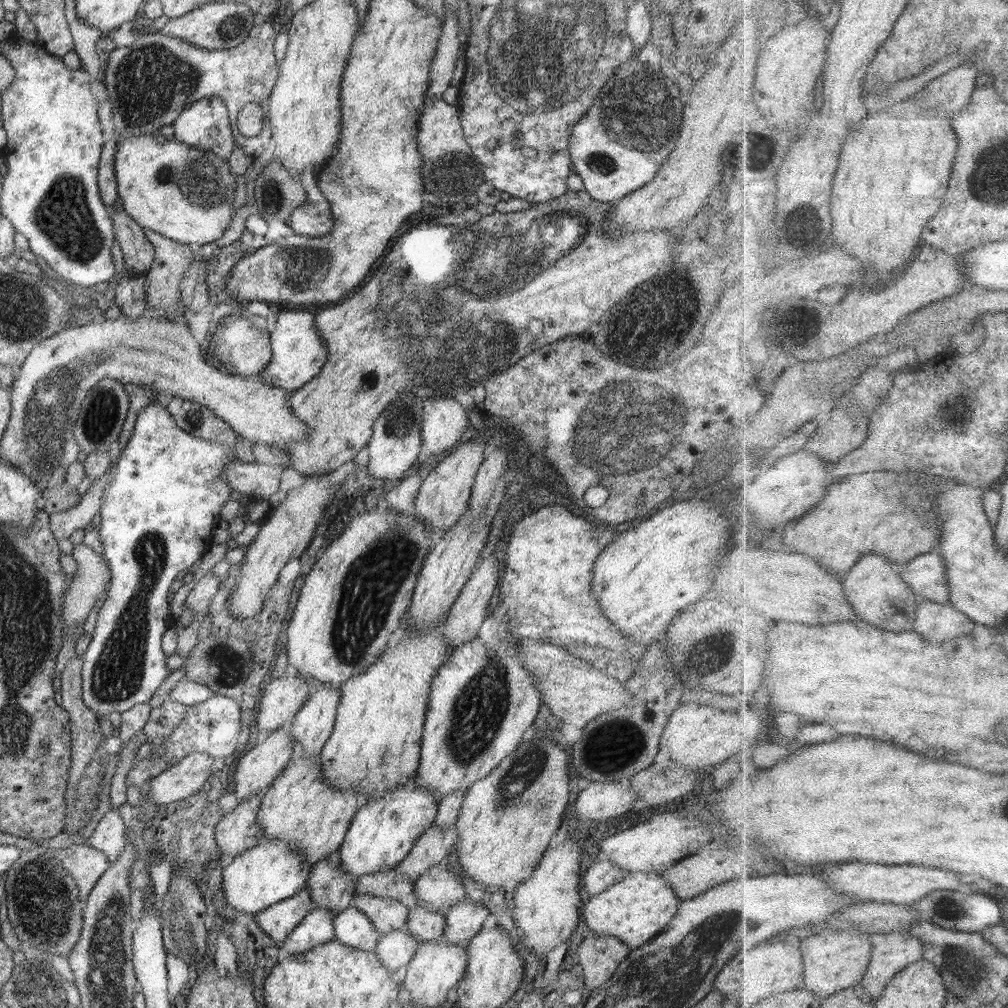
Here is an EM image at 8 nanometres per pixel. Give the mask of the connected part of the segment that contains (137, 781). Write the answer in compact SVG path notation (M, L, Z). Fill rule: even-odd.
M213 694L204 702L188 706L185 711L185 718L166 735L166 741L162 745L162 755L148 755L137 762L126 776L126 786L140 786L146 780L158 776L162 771L170 768L178 760L186 758L190 752L202 752L210 754L214 759L226 759L226 756L234 754L238 746L240 736L241 716L237 698Z

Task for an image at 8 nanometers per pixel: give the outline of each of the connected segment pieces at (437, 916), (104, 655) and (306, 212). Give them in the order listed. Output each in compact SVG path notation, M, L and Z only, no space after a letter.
M415 903L409 907L409 910L404 928L414 935L420 944L442 938L446 924L444 912L430 911Z
M154 399L150 401L148 405L138 413L136 417L136 425L134 425L134 432L126 447L120 452L118 457L116 470L112 471L112 479L110 483L106 485L106 491L102 495L102 505L100 505L100 512L98 514L95 523L99 523L100 529L97 531L100 534L100 540L104 548L104 559L107 561L109 572L111 573L110 593L106 602L102 606L102 609L97 615L97 622L92 632L92 639L88 650L83 655L83 664L81 670L81 686L82 686L82 700L84 704L88 706L89 710L92 710L98 717L112 717L116 718L120 716L122 712L131 710L136 704L144 704L150 702L154 693L160 692L160 686L162 682L170 676L170 670L166 667L167 656L161 650L162 638L164 632L168 628L173 628L175 620L172 618L171 610L169 609L168 593L171 593L171 585L174 580L177 580L182 572L186 572L187 568L190 568L196 560L200 560L203 555L209 549L212 543L212 532L215 526L221 521L220 510L224 508L224 505L230 500L230 494L235 492L226 479L222 477L224 468L233 462L232 457L228 457L228 449L220 443L220 441L207 441L202 438L196 437L196 435L182 430L178 427L172 414L168 412L166 408L165 399Z
M307 200L292 212L292 216L288 216L288 225L296 235L312 239L327 237L332 231L334 221L327 200L322 202Z

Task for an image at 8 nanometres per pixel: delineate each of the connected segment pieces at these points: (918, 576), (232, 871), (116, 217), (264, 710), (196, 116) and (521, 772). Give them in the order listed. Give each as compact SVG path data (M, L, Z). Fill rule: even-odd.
M935 551L918 556L903 566L904 581L920 596L938 604L950 604L952 590L946 559Z
M262 839L260 844L236 856L228 867L220 868L222 878L218 885L222 886L224 900L230 906L246 914L256 914L268 908L268 905L290 899L298 894L305 887L312 868L311 864L305 862L305 856L298 847L290 847L284 839Z
M110 206L110 218L114 223L115 241L121 246L124 272L128 275L147 273L152 267L156 250L147 240L143 229L124 209Z
M298 674L272 679L260 699L258 730L269 733L290 723L308 699L309 684Z
M212 96L198 100L189 108L182 110L172 124L175 141L200 149L200 151L212 151L219 158L228 160L235 147L232 124L229 119L228 108L220 97Z
M548 732L537 734L528 744L521 742L496 769L476 780L467 790L460 807L461 814L454 822L457 840L453 845L465 878L484 883L484 887L490 890L504 890L509 881L523 883L534 873L570 802L570 758L564 743L560 742L559 736Z

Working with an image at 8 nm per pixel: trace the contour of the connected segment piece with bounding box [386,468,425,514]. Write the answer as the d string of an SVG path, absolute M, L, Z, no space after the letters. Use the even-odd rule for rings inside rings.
M425 468L394 483L394 488L386 495L388 511L402 511L408 514L416 512L416 496L424 481L424 473Z

